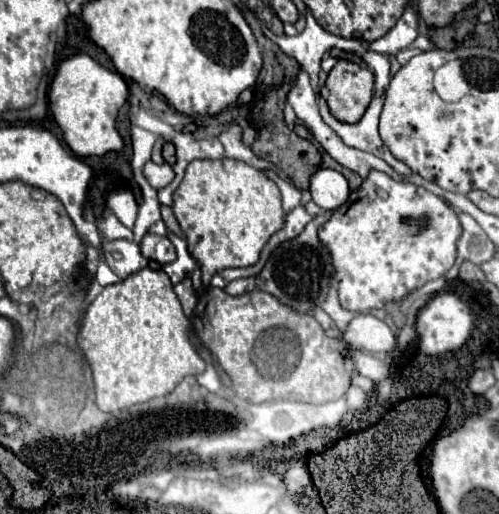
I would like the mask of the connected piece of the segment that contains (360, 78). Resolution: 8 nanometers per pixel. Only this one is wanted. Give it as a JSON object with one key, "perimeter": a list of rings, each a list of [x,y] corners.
{"perimeter":[[[339,59],[331,69],[325,87],[329,89],[327,105],[341,123],[357,123],[373,97],[373,75],[367,67]]]}

